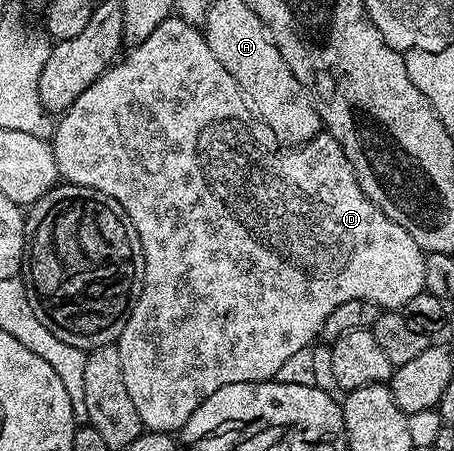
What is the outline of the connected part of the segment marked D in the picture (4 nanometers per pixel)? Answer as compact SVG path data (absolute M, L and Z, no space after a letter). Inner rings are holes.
M179 16L167 18L158 24L158 28L154 28L152 35L142 40L142 44L131 47L127 53L109 66L102 76L98 76L98 80L94 80L94 84L90 84L90 88L86 88L86 92L74 100L69 110L59 115L50 145L54 152L57 175L67 185L94 188L118 200L126 216L130 216L130 224L134 224L138 232L144 253L144 283L126 320L126 328L122 328L118 339L122 356L122 380L145 431L175 435L183 431L194 408L198 408L202 400L214 396L218 388L226 388L226 384L275 379L282 364L294 352L311 347L320 338L320 329L326 316L330 316L338 304L346 304L346 300L357 298L375 302L384 310L399 311L406 300L414 300L414 296L425 293L425 251L421 250L414 236L402 228L402 224L394 224L394 220L390 220L390 216L382 213L368 199L366 192L362 192L354 168L350 160L346 160L346 152L338 140L321 132L302 146L282 148L271 128L256 117L256 111L240 91L234 76L230 76L230 72L222 68L218 56L210 52L210 44L204 39L199 25Z

